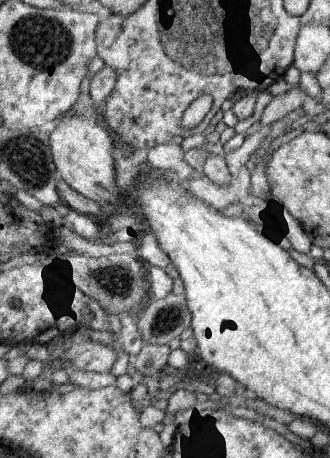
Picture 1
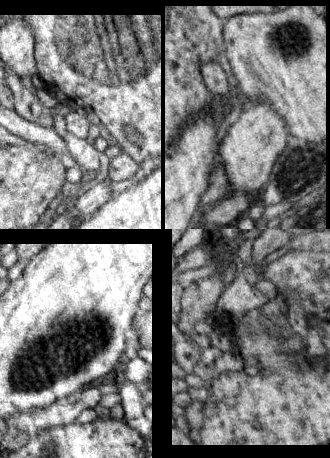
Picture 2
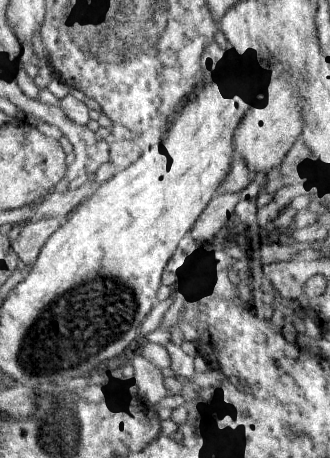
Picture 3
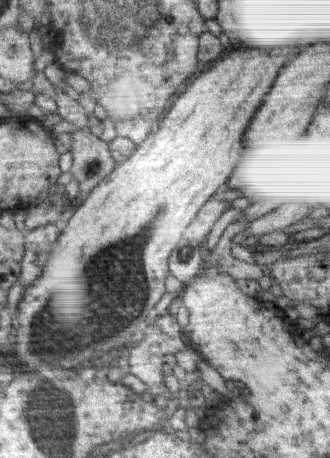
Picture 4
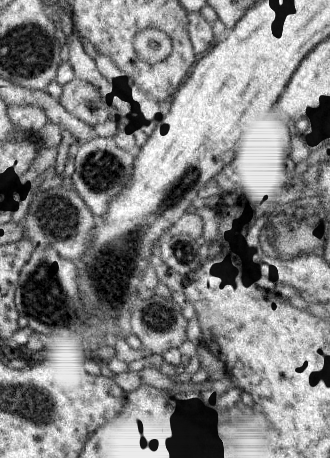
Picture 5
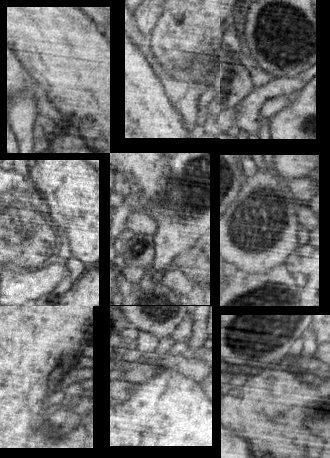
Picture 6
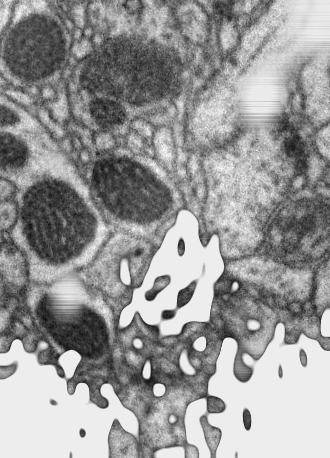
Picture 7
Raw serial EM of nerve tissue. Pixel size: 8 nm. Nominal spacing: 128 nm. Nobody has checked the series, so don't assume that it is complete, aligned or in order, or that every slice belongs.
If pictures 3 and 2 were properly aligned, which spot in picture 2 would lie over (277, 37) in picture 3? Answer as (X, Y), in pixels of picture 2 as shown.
(272, 43)

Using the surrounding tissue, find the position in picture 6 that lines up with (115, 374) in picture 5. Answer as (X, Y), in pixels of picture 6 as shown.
(205, 362)

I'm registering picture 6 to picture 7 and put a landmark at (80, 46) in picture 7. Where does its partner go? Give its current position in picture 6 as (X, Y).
(235, 32)

